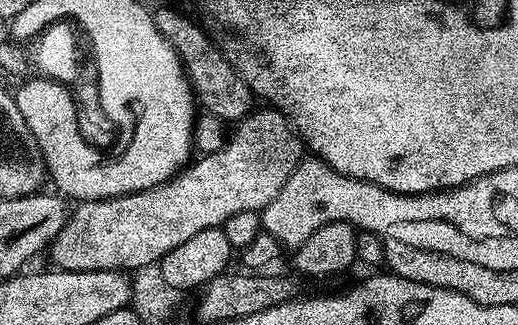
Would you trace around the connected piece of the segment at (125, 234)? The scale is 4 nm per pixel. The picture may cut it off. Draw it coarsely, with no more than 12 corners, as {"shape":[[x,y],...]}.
{"shape":[[281,111],[166,183],[69,212],[63,271],[134,273],[261,212],[304,158]]}

